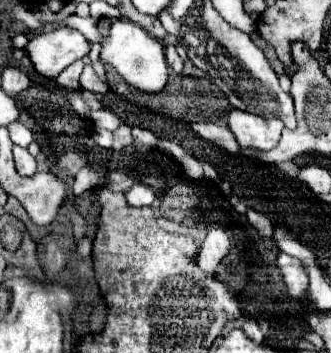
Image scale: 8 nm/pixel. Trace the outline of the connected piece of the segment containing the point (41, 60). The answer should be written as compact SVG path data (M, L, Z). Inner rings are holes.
M59 27L55 31L31 37L25 51L39 75L55 79L65 67L89 53L89 41L77 29Z

